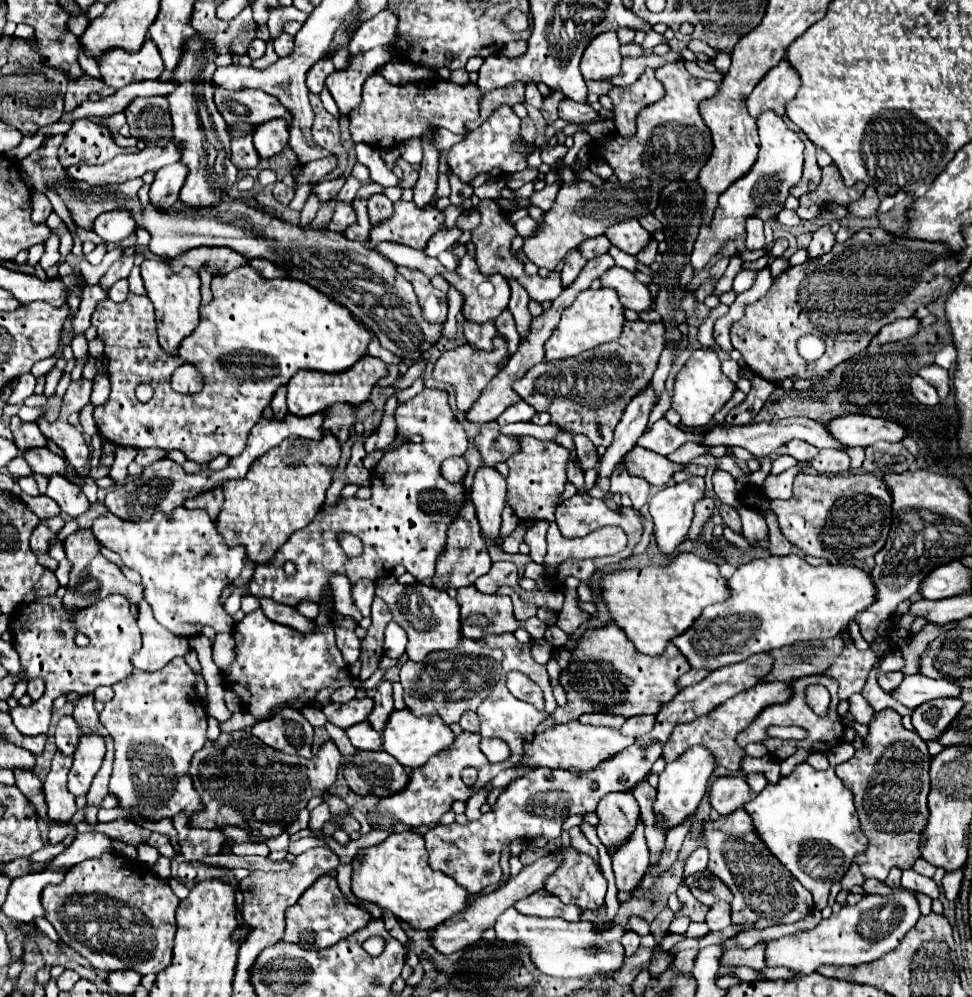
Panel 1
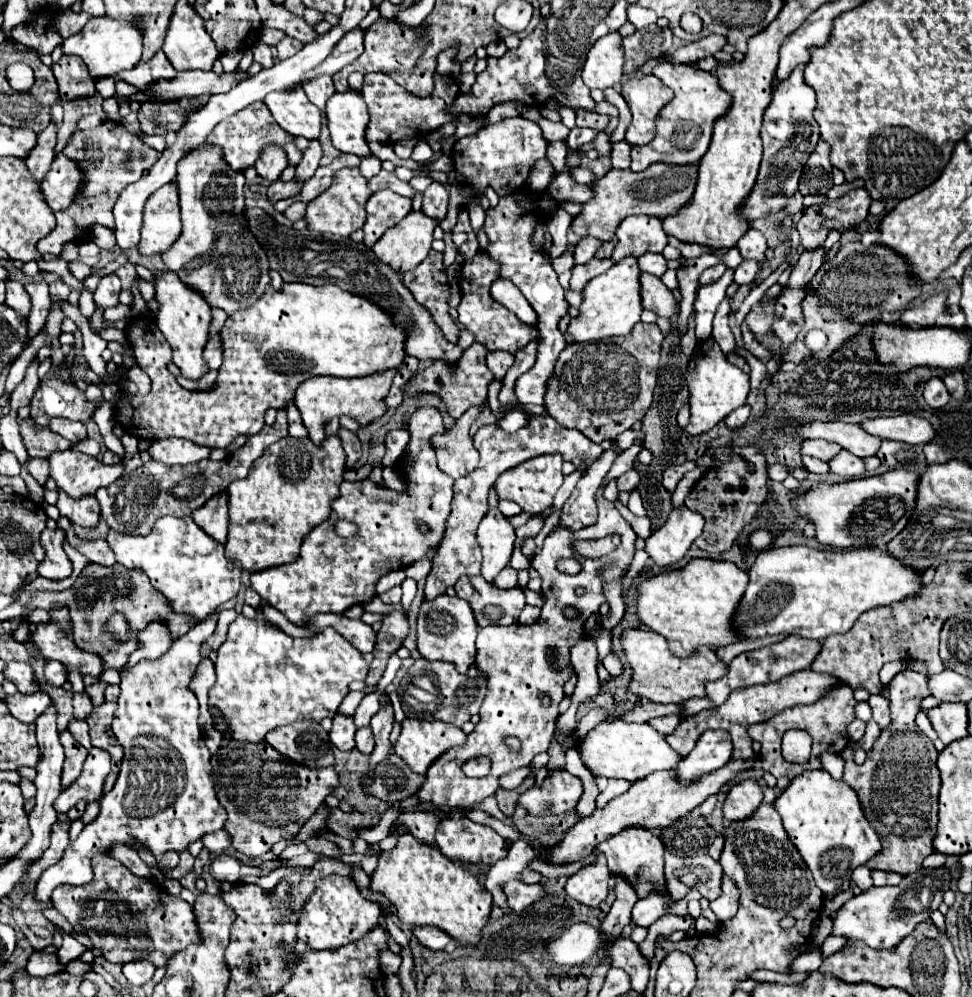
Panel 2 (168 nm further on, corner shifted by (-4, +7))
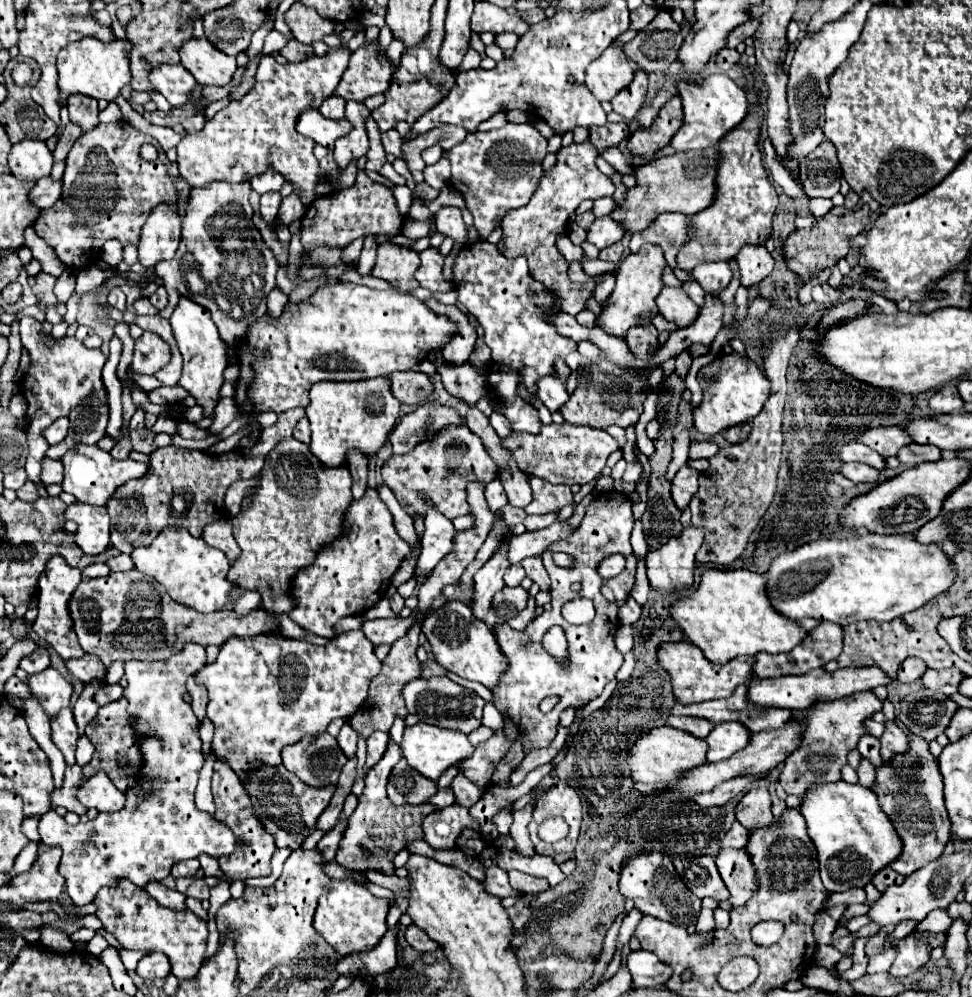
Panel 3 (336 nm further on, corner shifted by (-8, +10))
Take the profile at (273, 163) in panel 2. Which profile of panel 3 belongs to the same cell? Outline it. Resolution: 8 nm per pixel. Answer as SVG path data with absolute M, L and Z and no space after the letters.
M268 169L262 175L256 175L256 177L250 179L252 189L258 191L260 195L264 195L268 191L280 191L282 183L284 183L284 177L280 177L280 173L274 173L272 169Z

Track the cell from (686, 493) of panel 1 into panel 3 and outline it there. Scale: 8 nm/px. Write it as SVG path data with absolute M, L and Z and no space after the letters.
M690 525L680 533L680 537L674 537L660 549L650 549L646 553L650 585L654 585L660 593L690 587L694 581L694 555L702 541L704 529Z

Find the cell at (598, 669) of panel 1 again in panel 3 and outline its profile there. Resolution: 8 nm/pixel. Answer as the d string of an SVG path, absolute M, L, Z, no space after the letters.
M678 641L678 643L664 643L660 645L656 659L660 661L660 667L664 671L670 673L672 677L672 693L676 697L676 701L680 701L682 705L690 705L690 703L702 703L702 701L710 701L710 699L726 699L732 695L736 685L748 685L752 675L752 663L754 657L752 655L744 655L738 659L732 659L724 665L712 665L702 651L688 643L688 641Z

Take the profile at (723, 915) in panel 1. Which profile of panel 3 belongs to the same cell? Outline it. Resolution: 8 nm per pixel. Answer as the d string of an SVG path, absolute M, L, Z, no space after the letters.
M724 849L716 857L716 865L730 891L728 901L732 903L732 907L744 905L758 885L748 853L744 849Z

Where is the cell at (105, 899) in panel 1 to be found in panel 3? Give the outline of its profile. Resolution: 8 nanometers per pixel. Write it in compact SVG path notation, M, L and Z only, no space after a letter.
M120 881L120 885L116 887L100 889L94 905L96 905L94 915L100 919L104 929L120 941L124 949L148 953L162 951L172 961L172 973L178 979L190 979L198 973L206 953L208 923L190 909L184 909L184 913L164 909L164 905L160 905L154 897L148 897L144 889L132 885L130 881Z

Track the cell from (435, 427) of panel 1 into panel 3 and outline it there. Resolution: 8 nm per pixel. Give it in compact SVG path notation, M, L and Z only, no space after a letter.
M366 489L364 496L350 503L346 515L344 515L344 527L342 527L342 535L332 541L326 547L320 547L320 553L316 555L316 561L310 567L304 567L296 573L296 577L292 579L292 587L290 587L290 597L294 599L294 609L288 613L288 617L292 621L296 621L300 627L304 627L310 633L322 635L326 639L330 639L334 635L332 627L338 619L354 615L354 613L364 613L366 609L374 607L388 591L390 587L390 579L394 575L394 571L400 567L400 563L404 561L404 557L412 553L412 545L406 543L396 527L394 527L394 517L388 511L388 507L380 499L377 490Z

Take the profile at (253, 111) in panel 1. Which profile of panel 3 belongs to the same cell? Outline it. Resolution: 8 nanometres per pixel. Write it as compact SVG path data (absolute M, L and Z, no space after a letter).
M306 109L300 119L296 121L296 129L314 139L316 143L332 149L334 147L334 141L342 135L346 135L352 125L346 121L346 119L340 119L340 121L328 121L326 117L322 117L322 113L318 109Z

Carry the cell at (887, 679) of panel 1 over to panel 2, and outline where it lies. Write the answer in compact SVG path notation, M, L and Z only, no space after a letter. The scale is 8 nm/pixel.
M906 668L896 674L888 690L892 722L876 740L876 750L882 750L882 758L876 762L874 756L868 756L868 762L858 766L852 760L852 750L846 748L842 752L842 758L846 760L844 782L858 794L868 822L882 840L880 856L874 856L866 866L870 870L888 870L908 876L918 872L922 860L934 852L932 840L936 836L940 792L940 776L936 768L938 752L932 740L924 736L914 722L920 712L920 702L930 696L928 676Z

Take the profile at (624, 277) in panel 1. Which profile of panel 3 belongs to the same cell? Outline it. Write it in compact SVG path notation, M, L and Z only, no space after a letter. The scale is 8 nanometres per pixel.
M664 287L656 297L656 305L664 319L676 323L678 327L690 325L698 317L698 305L676 287Z

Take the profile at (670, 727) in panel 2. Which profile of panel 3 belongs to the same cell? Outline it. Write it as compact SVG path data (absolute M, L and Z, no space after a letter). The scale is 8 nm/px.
M670 715L668 721L666 721L670 727L676 727L676 729L682 729L698 739L704 739L708 737L708 733L712 731L714 723L708 721L708 719L700 719L700 717L674 717Z

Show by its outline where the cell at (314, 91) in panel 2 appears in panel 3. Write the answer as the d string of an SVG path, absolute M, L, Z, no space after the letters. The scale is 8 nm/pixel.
M332 95L332 97L328 97L328 101L322 101L320 113L328 119L342 119L344 117L344 103L346 101L342 97Z

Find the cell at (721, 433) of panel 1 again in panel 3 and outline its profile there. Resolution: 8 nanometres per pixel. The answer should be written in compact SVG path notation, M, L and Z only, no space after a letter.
M874 427L874 429L868 429L868 433L862 433L860 437L856 437L856 441L868 445L882 457L896 455L900 447L912 443L912 439L900 427Z

